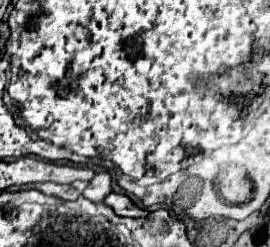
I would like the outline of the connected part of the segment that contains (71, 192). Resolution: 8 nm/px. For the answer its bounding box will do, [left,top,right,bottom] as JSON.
[21,182,87,200]

